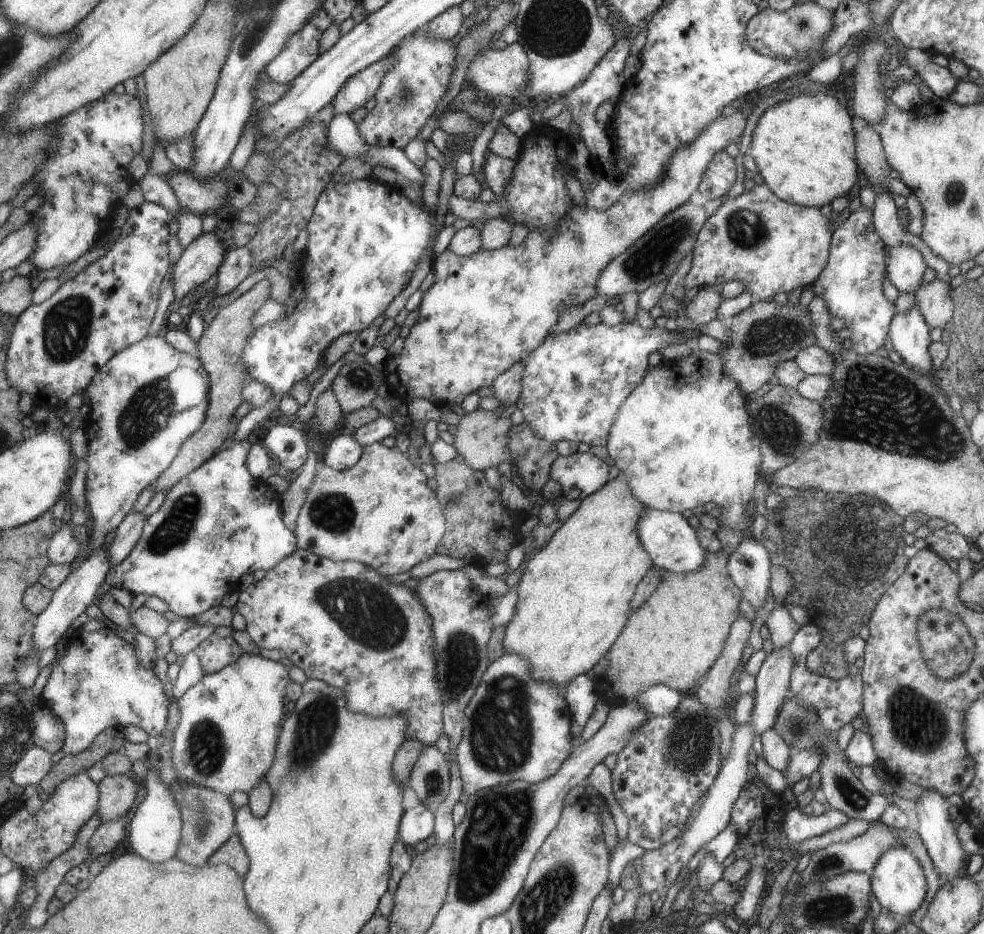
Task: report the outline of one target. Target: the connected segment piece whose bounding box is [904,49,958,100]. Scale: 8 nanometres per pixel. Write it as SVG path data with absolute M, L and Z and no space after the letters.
M907 49L904 55L905 65L915 72L915 80L925 82L937 98L947 100L958 80L947 67L937 66L932 58L929 52L919 49Z

